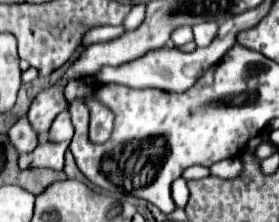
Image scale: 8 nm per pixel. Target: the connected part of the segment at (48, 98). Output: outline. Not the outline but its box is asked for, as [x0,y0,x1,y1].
[28,83,68,141]

